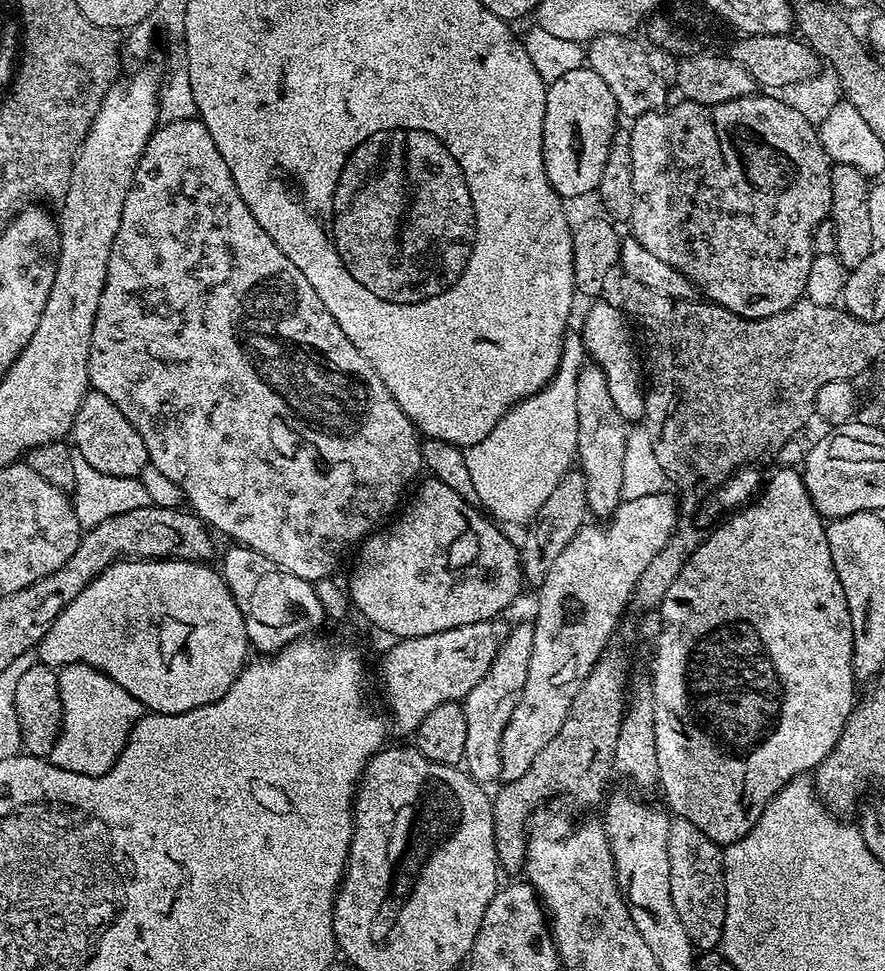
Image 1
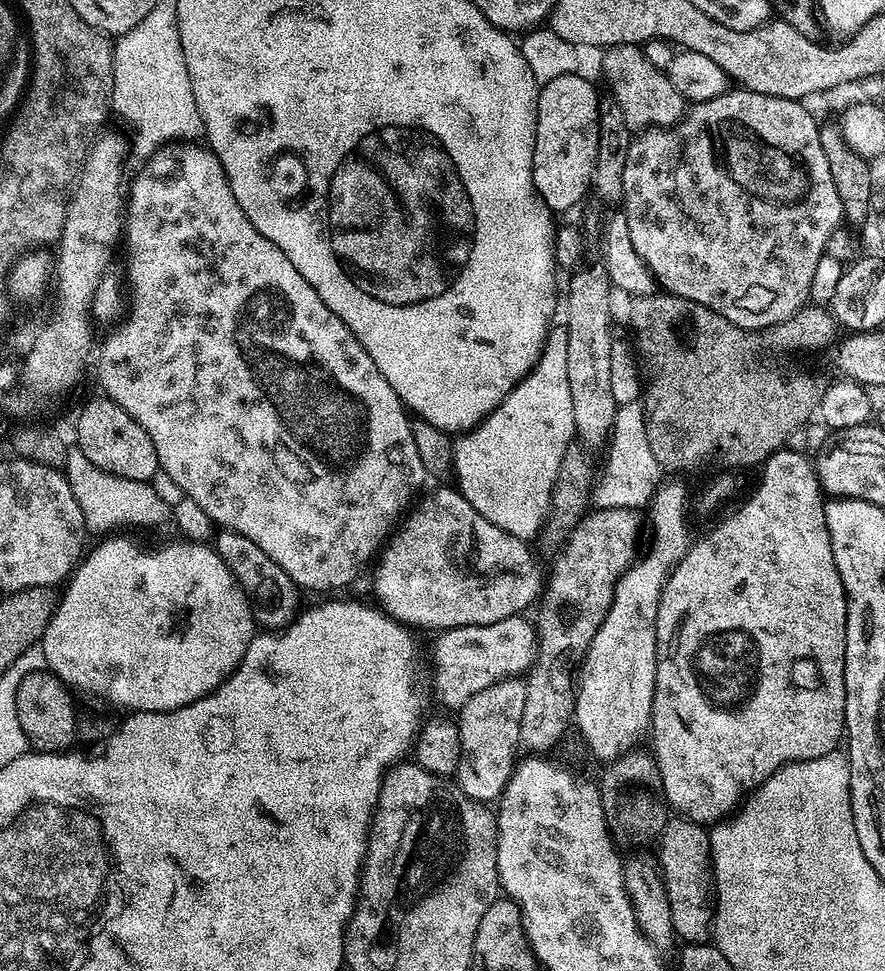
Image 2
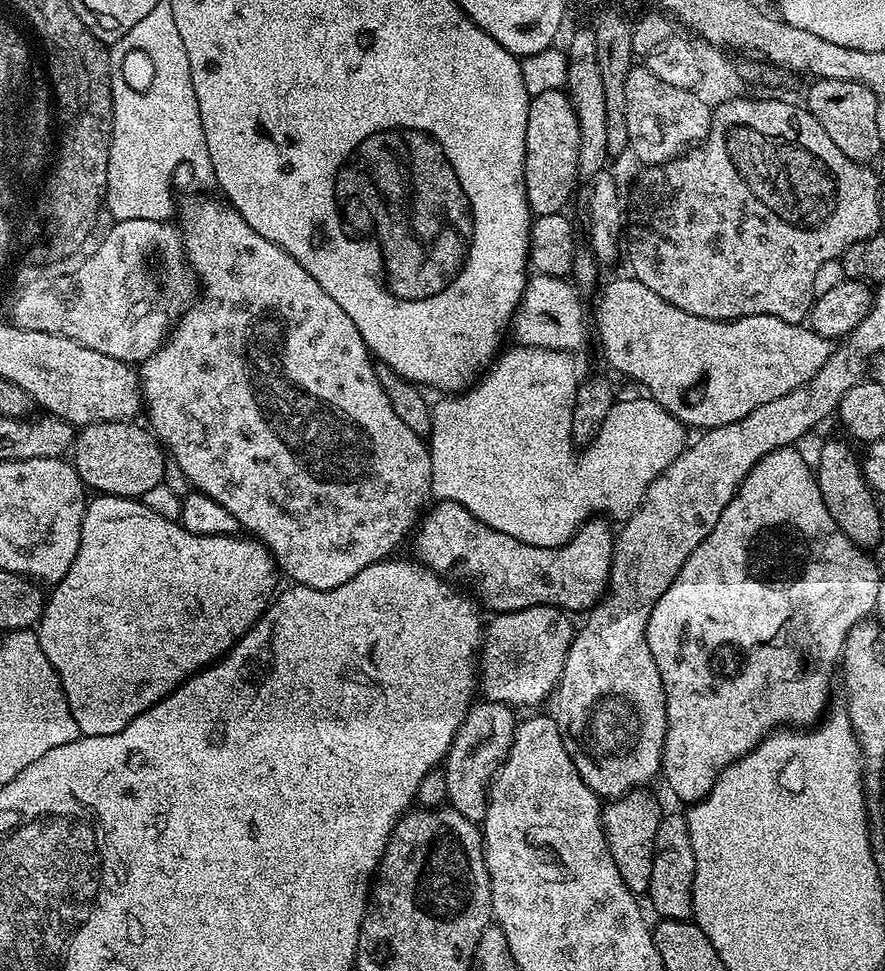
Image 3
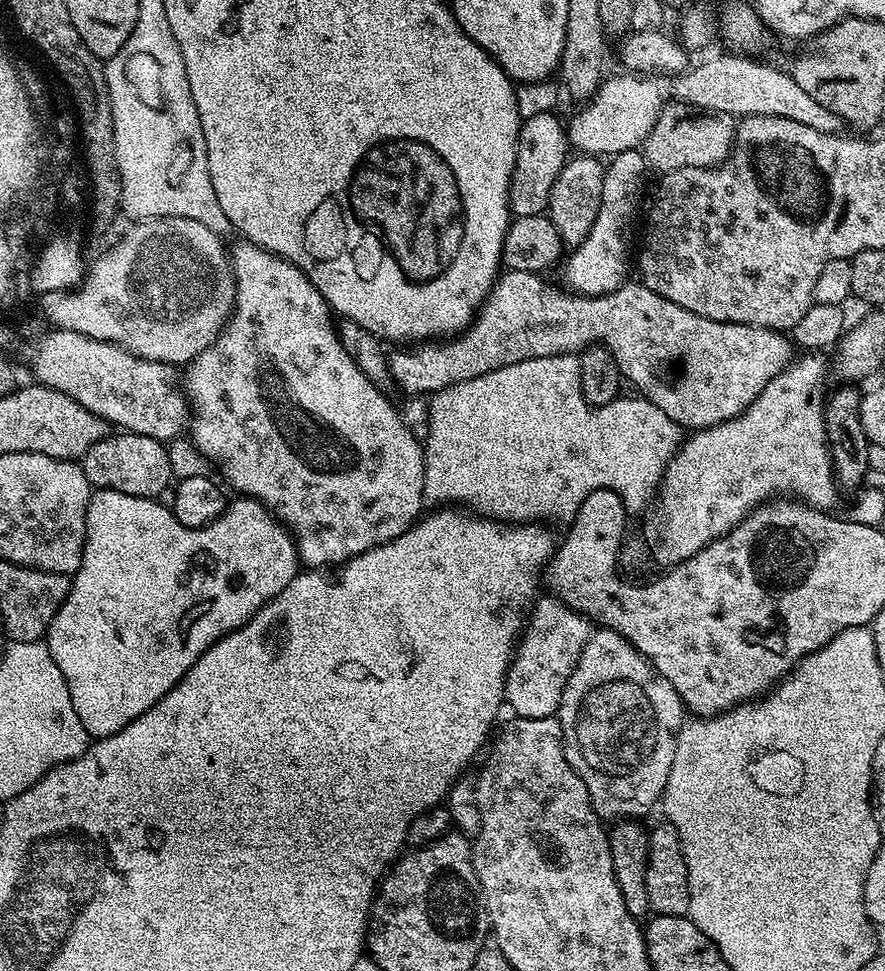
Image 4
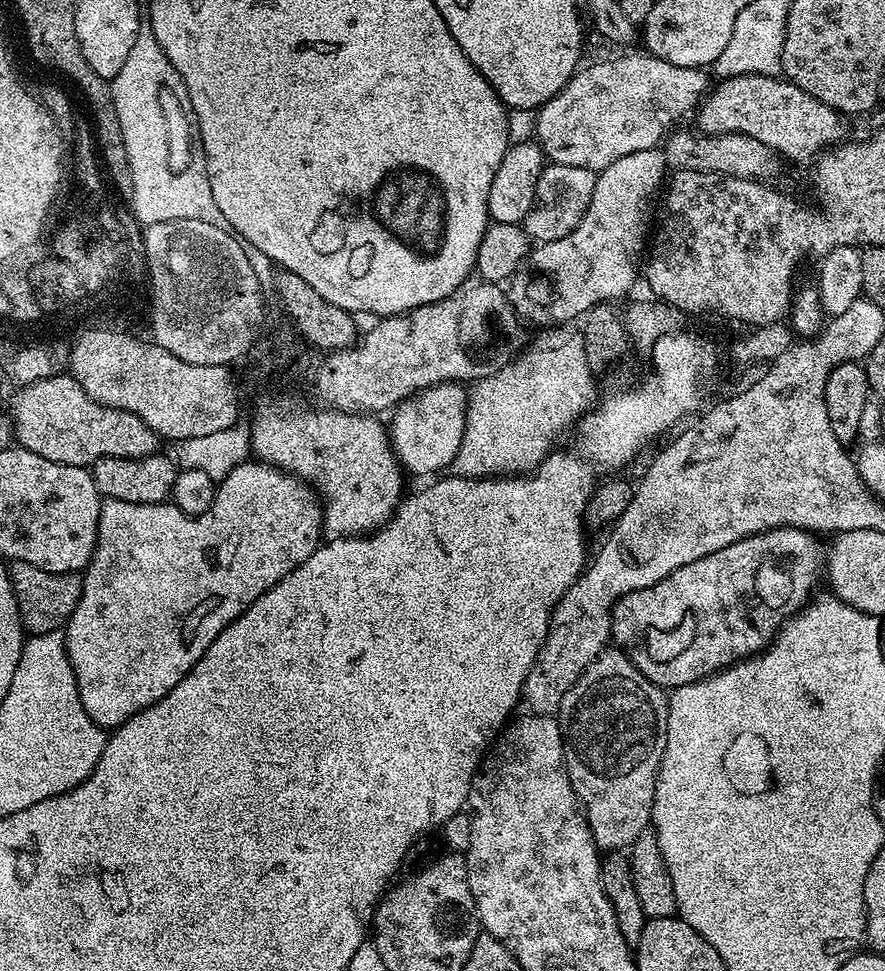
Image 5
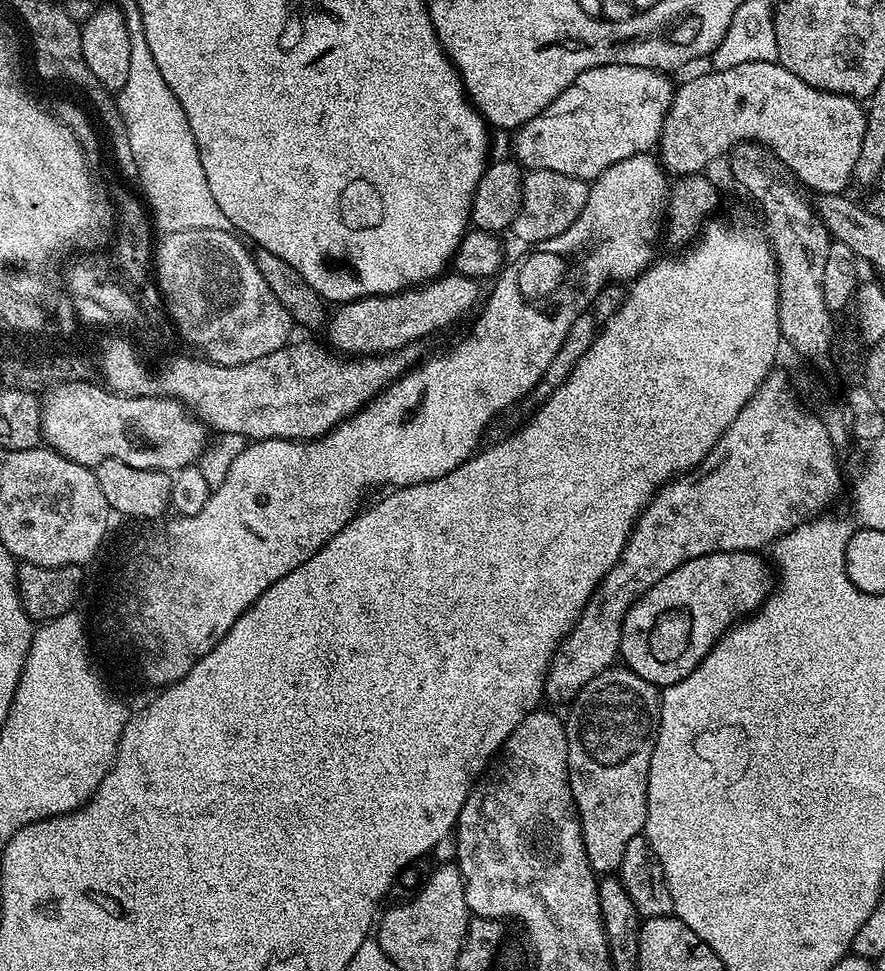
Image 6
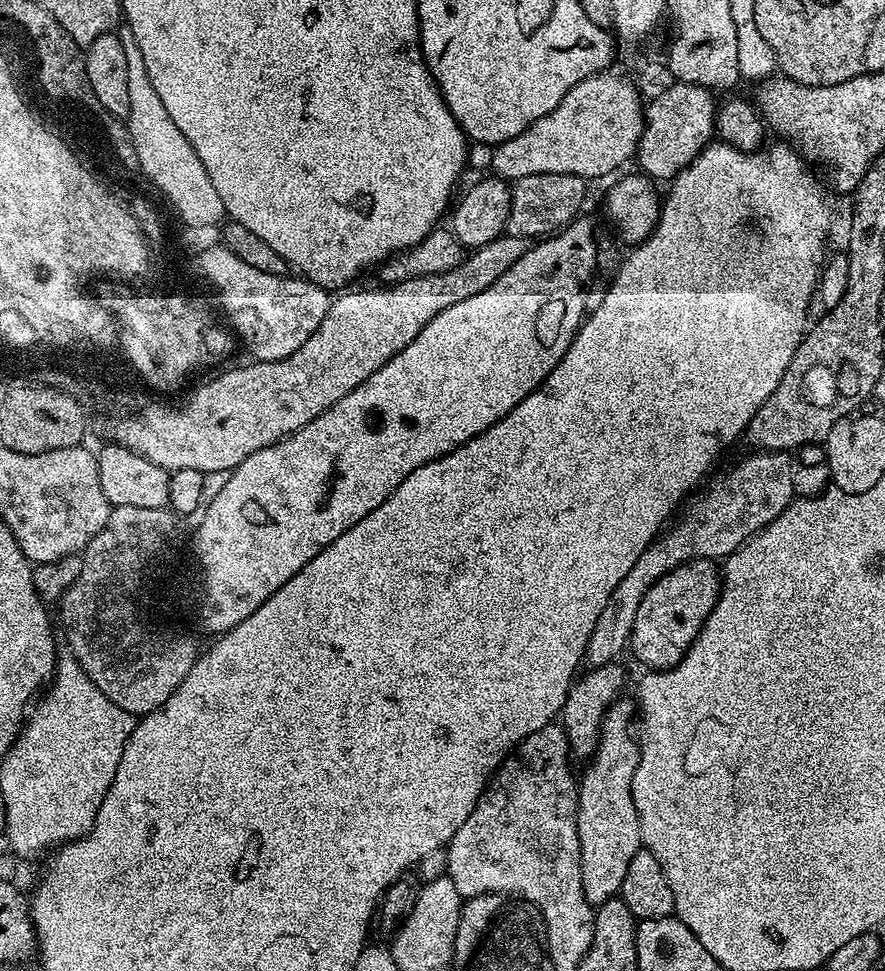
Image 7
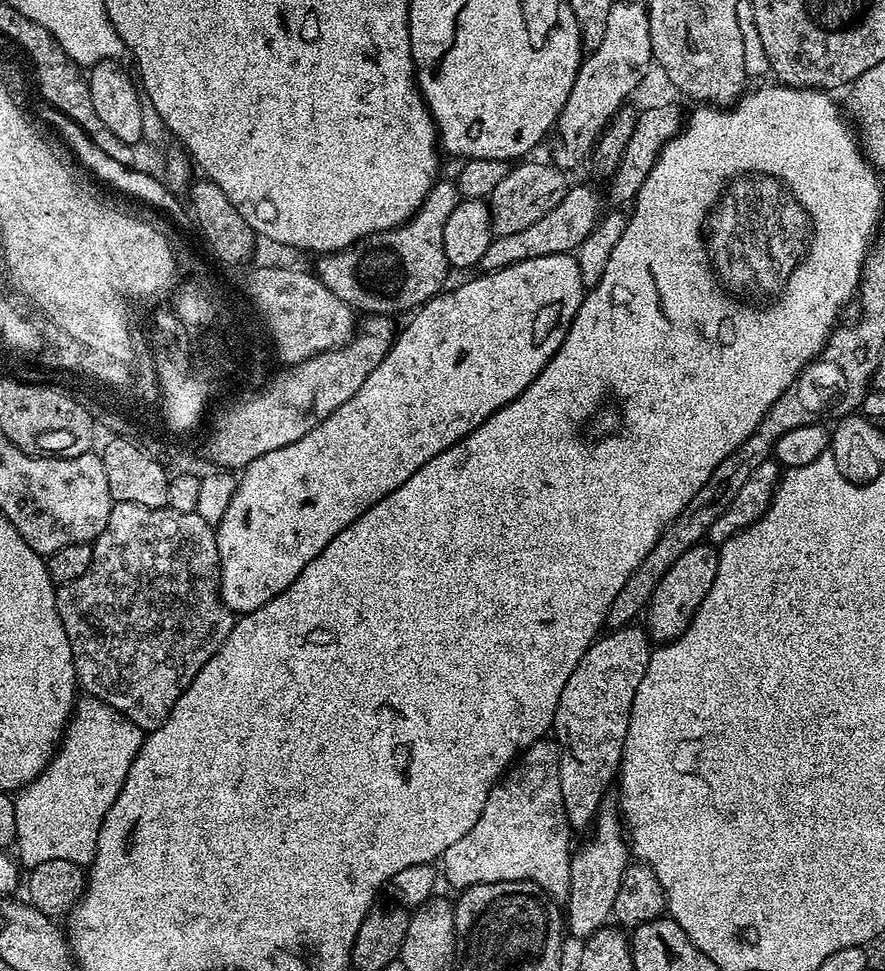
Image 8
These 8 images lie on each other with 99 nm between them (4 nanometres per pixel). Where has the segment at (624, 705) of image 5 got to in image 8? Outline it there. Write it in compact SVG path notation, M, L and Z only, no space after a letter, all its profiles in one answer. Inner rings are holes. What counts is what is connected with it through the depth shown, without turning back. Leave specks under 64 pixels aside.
M601 807L587 833L588 841L575 849L570 862L570 890L566 897L566 928L579 938L594 935L613 919L614 898L618 898L618 886L622 886L622 874L630 863L630 841L626 825L617 809Z

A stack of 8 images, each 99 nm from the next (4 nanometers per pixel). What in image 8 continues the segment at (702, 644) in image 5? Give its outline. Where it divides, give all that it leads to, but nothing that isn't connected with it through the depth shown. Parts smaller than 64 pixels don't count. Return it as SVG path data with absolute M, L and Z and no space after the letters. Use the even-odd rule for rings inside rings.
M701 542L686 550L686 554L682 554L682 558L678 558L678 562L674 562L674 566L666 570L646 609L646 617L648 616L646 631L653 641L677 640L686 630L686 626L690 626L702 598L706 598L714 582L719 557L719 551L711 543Z

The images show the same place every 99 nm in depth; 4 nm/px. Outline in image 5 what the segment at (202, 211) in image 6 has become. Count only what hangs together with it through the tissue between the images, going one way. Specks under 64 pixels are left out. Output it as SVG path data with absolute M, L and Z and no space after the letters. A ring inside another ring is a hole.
M141 30L138 38L134 38L134 47L110 87L126 142L126 158L130 158L130 212L136 220L144 226L197 220L210 222L218 230L229 230L226 217L218 210L218 202L214 202L210 191L200 127L186 82L182 82L151 30Z

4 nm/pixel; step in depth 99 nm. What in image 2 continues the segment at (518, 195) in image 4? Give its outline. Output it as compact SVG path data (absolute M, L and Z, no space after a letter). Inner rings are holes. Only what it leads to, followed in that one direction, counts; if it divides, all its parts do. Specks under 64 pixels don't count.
M562 74L562 78L553 78L551 82L540 85L540 93L538 94L538 110L536 111L536 141L534 142L534 162L532 163L532 173L534 174L534 186L537 194L542 198L542 202L553 213L568 212L584 194L590 190L592 183L592 171L594 170L594 162L598 154L598 106L600 105L601 93L596 92L596 88L590 81L584 77L584 74Z

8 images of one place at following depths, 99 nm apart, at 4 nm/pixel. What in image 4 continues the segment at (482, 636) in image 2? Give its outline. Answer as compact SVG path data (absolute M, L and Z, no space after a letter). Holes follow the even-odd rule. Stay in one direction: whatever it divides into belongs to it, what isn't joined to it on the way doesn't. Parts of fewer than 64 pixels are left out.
M551 594L541 595L535 601L534 607L527 617L520 633L520 639L512 654L512 663L508 665L508 680L504 684L507 707L512 707L516 711L513 713L517 717L546 718L547 716L556 716L560 710L562 694L566 690L566 682L593 631L594 628L589 617L581 616L579 612L566 606Z

